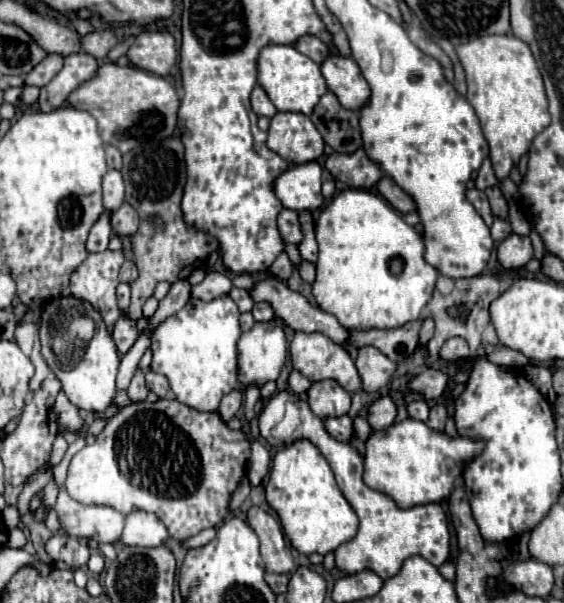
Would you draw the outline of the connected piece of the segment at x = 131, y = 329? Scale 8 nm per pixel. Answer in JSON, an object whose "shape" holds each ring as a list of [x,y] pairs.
{"shape":[[[121,313],[121,317],[113,325],[113,339],[115,339],[119,353],[127,353],[133,347],[133,343],[137,341],[137,337],[139,337],[139,331],[137,331],[135,321]]]}

